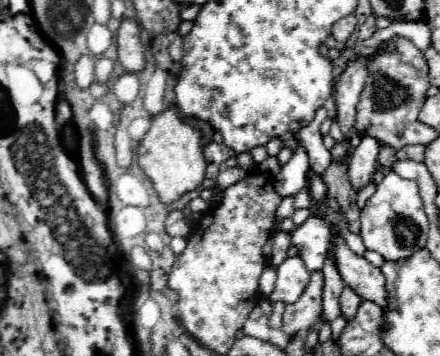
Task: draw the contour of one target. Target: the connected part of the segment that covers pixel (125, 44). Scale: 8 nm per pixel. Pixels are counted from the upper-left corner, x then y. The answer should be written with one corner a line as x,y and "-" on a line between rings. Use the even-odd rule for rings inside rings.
124,19
118,29
118,59
128,73
140,73
146,67
140,25
134,19

